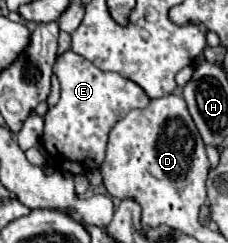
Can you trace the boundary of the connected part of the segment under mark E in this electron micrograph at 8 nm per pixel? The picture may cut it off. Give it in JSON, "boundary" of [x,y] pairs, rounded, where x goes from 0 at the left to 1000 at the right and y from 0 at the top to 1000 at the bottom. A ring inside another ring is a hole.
{"boundary":[[[333,214],[263,230],[237,263],[237,305],[263,329],[263,412],[193,469],[184,601],[202,642],[246,700],[307,708],[325,724],[395,700],[395,650],[404,691],[439,691],[491,519],[579,444],[640,444],[658,403],[579,329],[553,329],[509,296],[447,296]]]}

